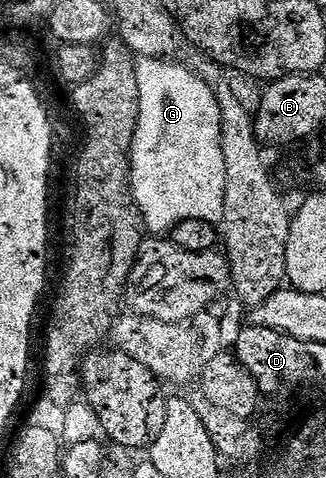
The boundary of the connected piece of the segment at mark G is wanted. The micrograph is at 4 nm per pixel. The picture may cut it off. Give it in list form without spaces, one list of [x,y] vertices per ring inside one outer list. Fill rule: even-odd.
[[[170,58],[137,61],[136,82],[140,86],[140,118],[130,151],[130,189],[142,211],[145,231],[166,234],[188,218],[222,224],[225,198],[225,158],[221,144],[221,110],[213,88],[201,75],[189,72]]]

